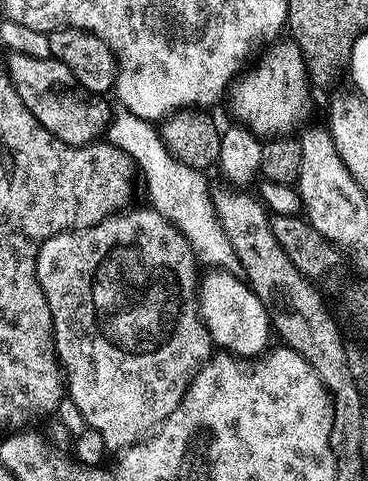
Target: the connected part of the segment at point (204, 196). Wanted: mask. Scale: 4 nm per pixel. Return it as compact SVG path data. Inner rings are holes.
M119 108L116 111L116 114L114 111L110 115L105 127L106 141L122 150L137 167L138 173L139 170L143 173L143 182L147 185L147 198L151 201L148 203L186 236L190 247L193 248L196 261L202 267L240 275L240 260L216 218L209 187L207 188L203 180L204 175L181 164L173 157L164 144L162 133L152 123L133 116L133 112L128 110Z

